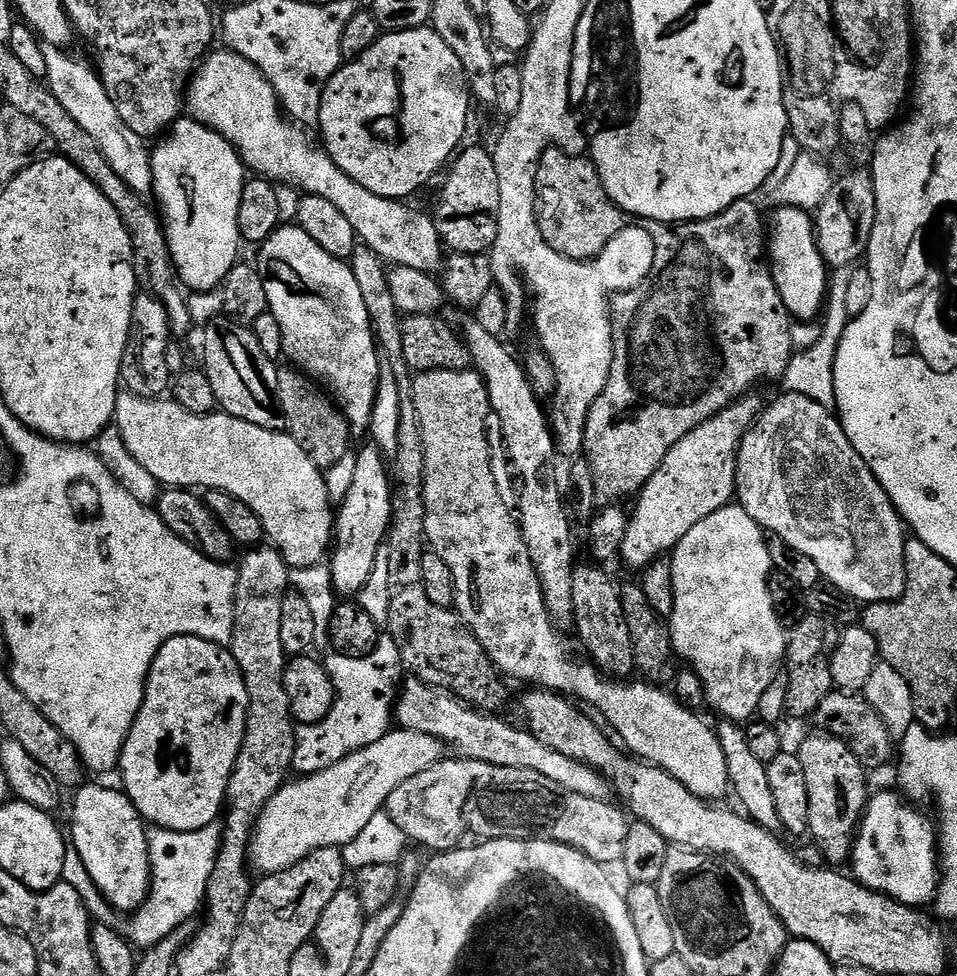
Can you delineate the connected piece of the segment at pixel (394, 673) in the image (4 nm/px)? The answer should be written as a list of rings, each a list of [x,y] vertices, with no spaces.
[[[387,634],[381,635],[369,656],[350,658],[339,654],[329,655],[326,667],[335,684],[335,700],[326,718],[317,724],[299,725],[296,734],[293,769],[297,773],[313,776],[326,770],[342,758],[354,754],[359,748],[374,746],[393,727],[396,697],[402,687],[406,669],[402,654]]]

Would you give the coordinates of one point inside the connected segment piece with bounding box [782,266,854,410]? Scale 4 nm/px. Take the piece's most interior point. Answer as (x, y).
(811, 373)

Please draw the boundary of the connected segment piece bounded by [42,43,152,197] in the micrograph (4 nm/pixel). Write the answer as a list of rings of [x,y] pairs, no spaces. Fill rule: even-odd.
[[[55,44],[43,45],[45,62],[42,65],[43,75],[46,77],[48,89],[62,102],[62,107],[68,111],[70,118],[98,142],[98,150],[106,154],[106,160],[110,166],[114,166],[114,172],[130,186],[139,196],[147,197],[152,192],[152,153],[145,137],[134,134],[118,110],[114,110],[114,102],[110,102],[110,94],[106,94],[104,84],[91,63],[83,64],[72,56],[67,56],[63,47]]]

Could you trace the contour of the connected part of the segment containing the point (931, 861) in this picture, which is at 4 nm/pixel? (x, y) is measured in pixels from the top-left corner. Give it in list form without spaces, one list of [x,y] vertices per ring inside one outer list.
[[[896,792],[875,793],[869,799],[852,848],[850,872],[870,890],[891,896],[900,904],[928,906],[935,901],[940,887],[938,828],[933,817],[931,820],[919,812],[915,803]]]

